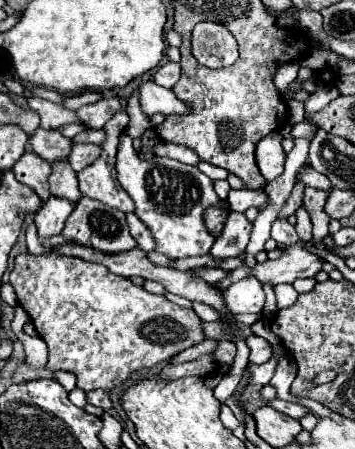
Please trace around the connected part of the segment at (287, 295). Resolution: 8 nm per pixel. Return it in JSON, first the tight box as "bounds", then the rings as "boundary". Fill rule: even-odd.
{"bounds":[274,285,298,309],"boundary":[[[276,285],[274,293],[276,293],[276,303],[278,303],[278,309],[290,307],[290,305],[296,301],[296,297],[298,297],[298,291],[296,291],[292,285]]]}

